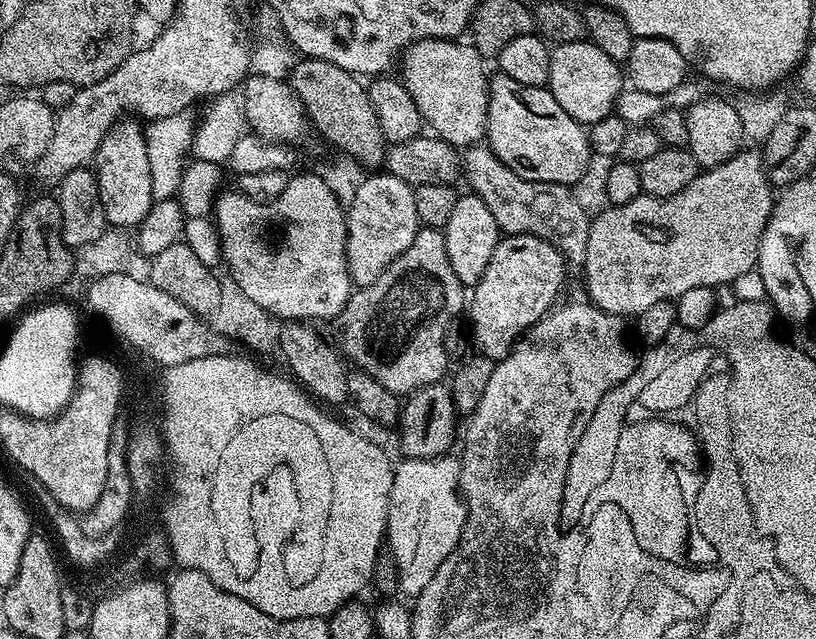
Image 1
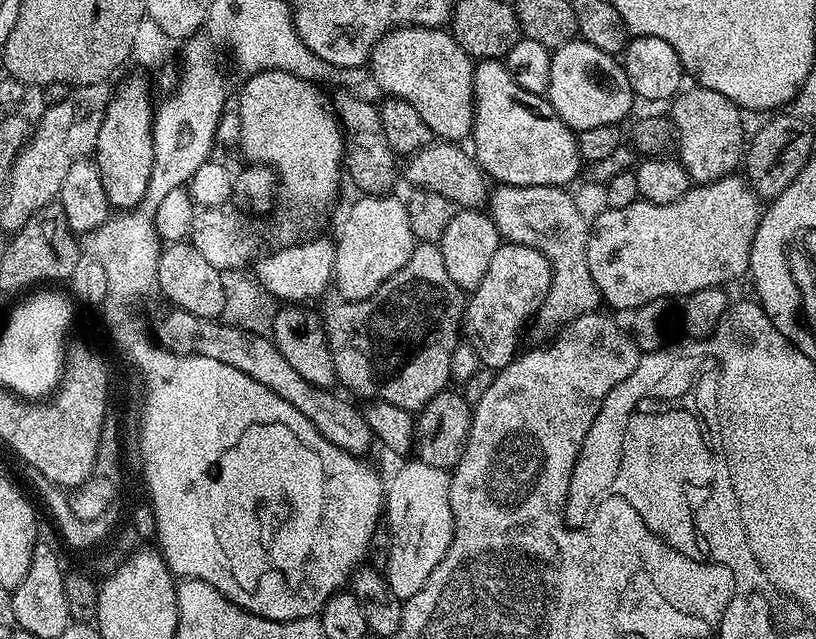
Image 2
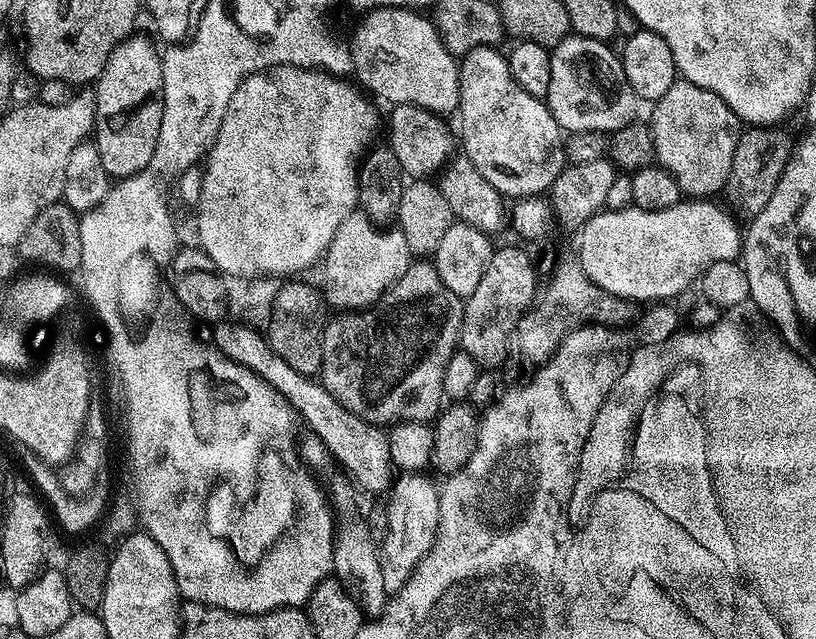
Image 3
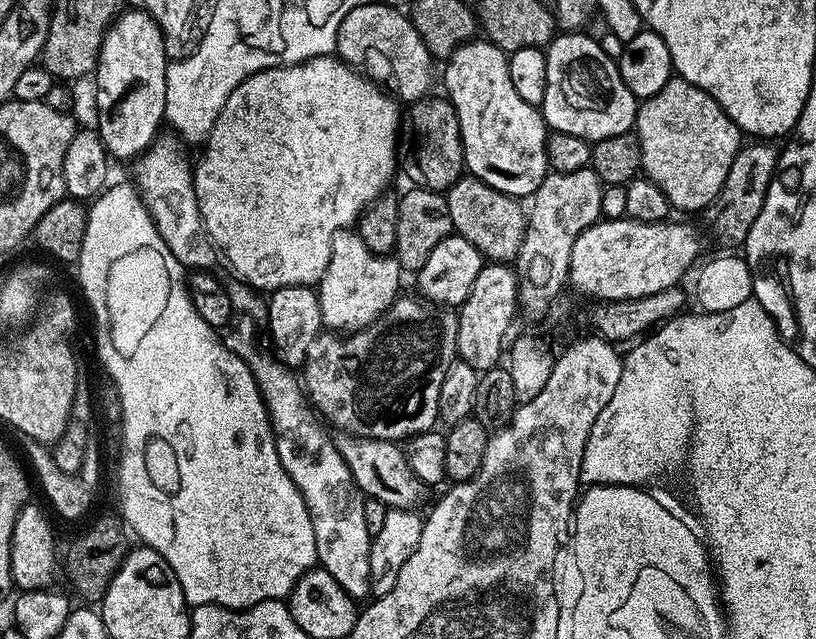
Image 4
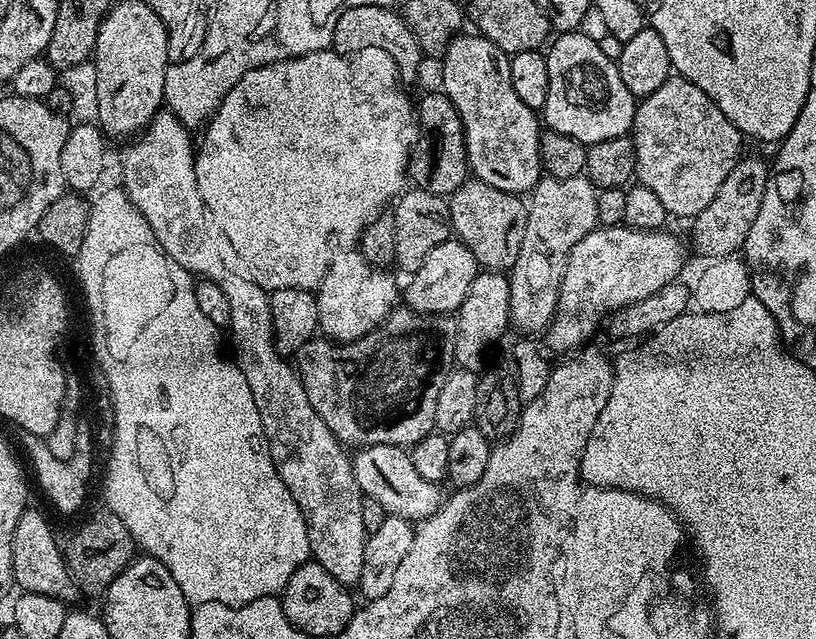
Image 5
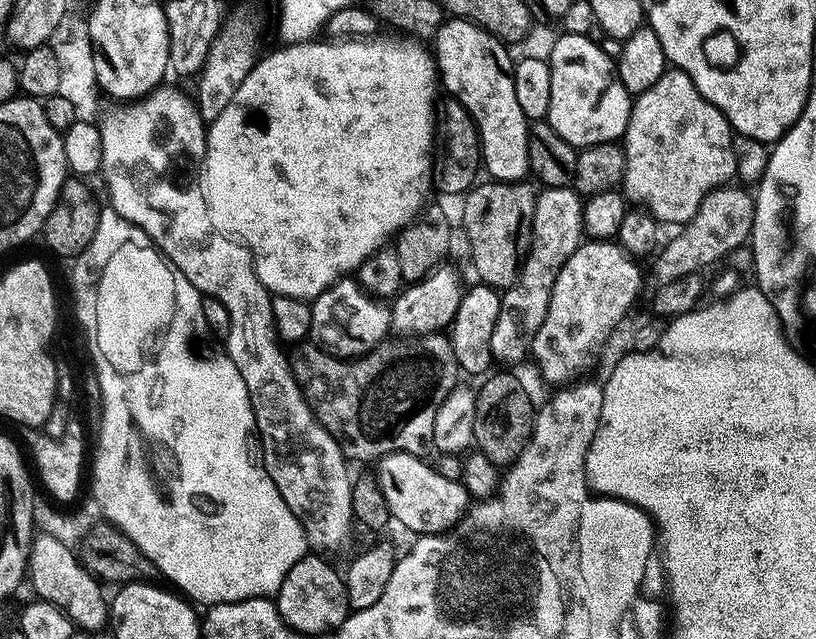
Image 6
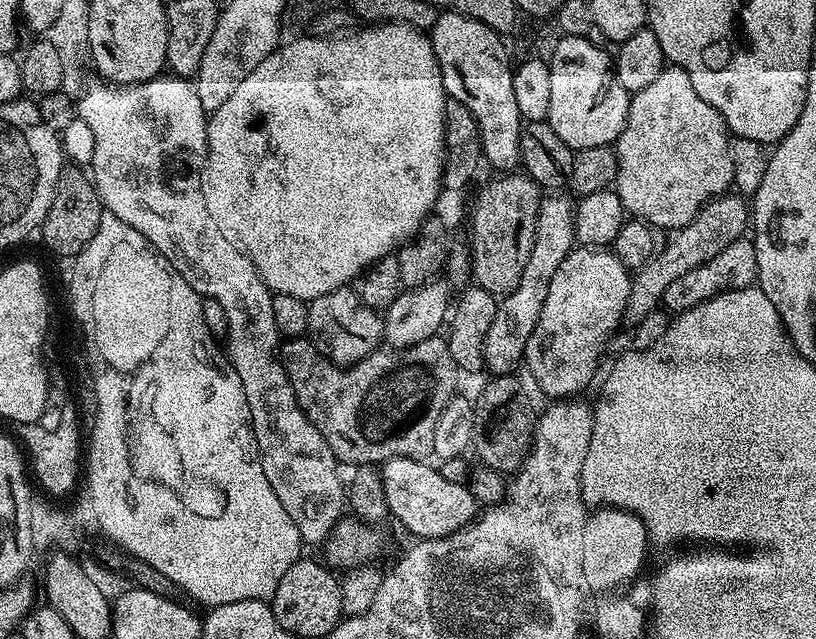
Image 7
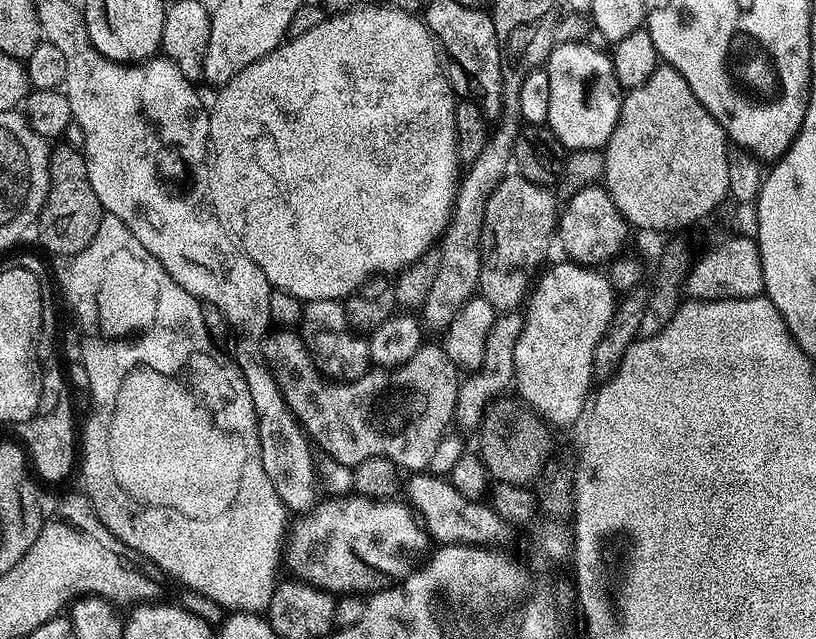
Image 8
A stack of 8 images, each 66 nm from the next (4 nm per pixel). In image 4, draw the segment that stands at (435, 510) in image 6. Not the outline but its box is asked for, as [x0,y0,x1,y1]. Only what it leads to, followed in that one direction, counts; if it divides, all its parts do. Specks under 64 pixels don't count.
[335,434,422,508]

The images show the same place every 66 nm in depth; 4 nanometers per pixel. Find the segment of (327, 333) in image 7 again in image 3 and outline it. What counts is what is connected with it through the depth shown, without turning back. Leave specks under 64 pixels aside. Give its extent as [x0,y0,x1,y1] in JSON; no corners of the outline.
[322,210,413,310]

